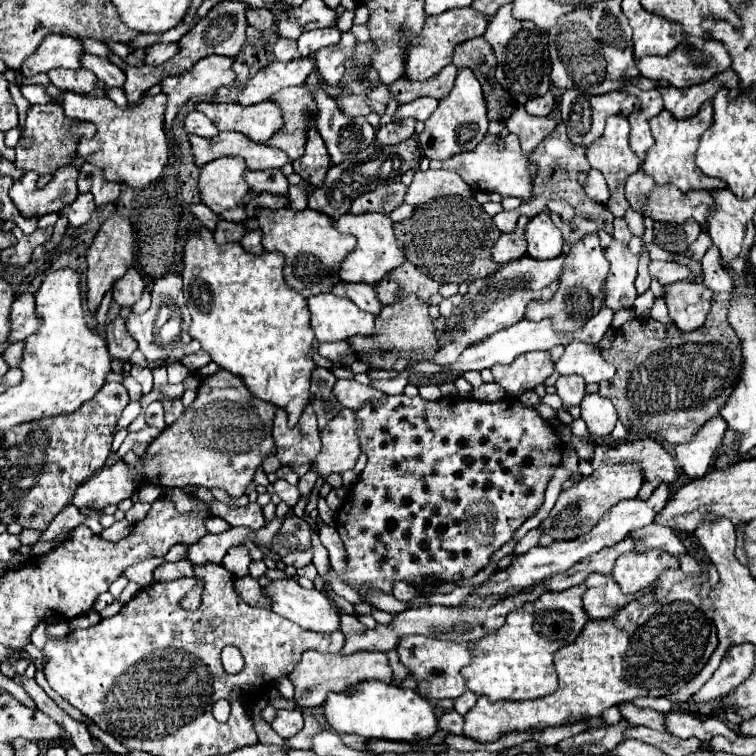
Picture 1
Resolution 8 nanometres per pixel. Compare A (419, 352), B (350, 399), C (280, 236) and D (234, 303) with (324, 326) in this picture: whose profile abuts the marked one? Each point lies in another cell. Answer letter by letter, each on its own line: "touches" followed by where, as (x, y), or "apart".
A: touches (365, 335)
B: apart
C: touches (317, 294)
D: touches (309, 320)

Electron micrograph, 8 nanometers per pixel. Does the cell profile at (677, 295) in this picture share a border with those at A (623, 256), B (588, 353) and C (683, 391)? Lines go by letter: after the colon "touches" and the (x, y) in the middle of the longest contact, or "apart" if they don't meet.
A: apart
B: apart
C: touches (700, 324)

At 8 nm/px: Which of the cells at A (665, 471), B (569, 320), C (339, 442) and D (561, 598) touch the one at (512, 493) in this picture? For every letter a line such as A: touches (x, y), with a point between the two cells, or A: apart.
A: apart
B: apart
C: touches (356, 431)
D: apart

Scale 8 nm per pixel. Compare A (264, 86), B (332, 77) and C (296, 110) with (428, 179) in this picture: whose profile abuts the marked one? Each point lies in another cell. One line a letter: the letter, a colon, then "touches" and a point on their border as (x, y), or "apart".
A: apart
B: apart
C: apart

